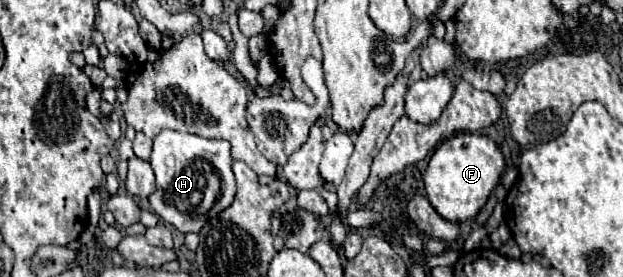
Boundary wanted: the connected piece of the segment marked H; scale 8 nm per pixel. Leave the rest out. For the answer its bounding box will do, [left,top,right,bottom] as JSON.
[147,131,235,233]

